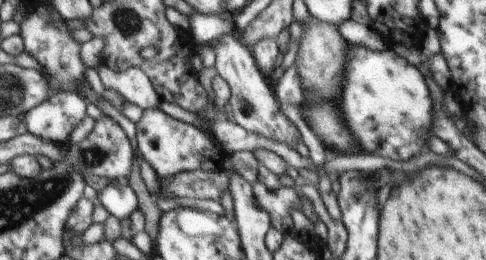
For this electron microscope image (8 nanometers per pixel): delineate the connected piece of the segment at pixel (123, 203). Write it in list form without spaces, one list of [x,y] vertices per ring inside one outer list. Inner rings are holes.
[[[112,181],[98,190],[96,196],[106,211],[120,221],[130,218],[132,212],[139,210],[138,198],[127,182],[120,184]]]

